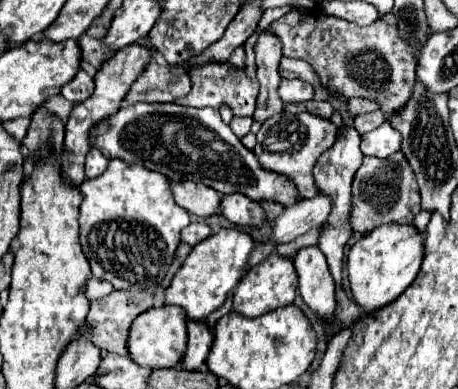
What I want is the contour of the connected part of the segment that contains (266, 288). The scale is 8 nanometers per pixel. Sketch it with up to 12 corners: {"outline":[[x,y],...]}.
{"outline":[[272,252],[236,286],[232,310],[258,318],[292,304],[292,258]]}

